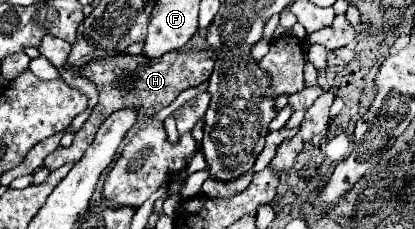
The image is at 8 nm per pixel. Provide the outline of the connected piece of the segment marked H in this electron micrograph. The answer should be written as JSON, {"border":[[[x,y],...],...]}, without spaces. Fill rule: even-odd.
{"border":[[[176,50],[176,52],[168,52],[166,56],[160,56],[156,60],[146,58],[142,54],[136,54],[136,56],[114,54],[114,56],[108,56],[108,58],[96,58],[88,64],[84,64],[84,68],[80,68],[80,72],[82,72],[84,78],[88,78],[98,88],[100,100],[94,106],[90,118],[76,132],[72,146],[68,146],[68,148],[58,146],[52,154],[46,156],[44,166],[48,170],[56,170],[64,164],[78,162],[84,156],[86,148],[92,144],[92,140],[94,140],[98,128],[102,126],[102,122],[112,112],[122,110],[122,108],[134,108],[138,120],[152,116],[158,110],[172,104],[182,90],[186,90],[190,86],[198,86],[204,80],[208,80],[210,74],[212,74],[212,64],[214,64],[212,58],[204,50],[190,50],[190,52],[178,52]]]}

